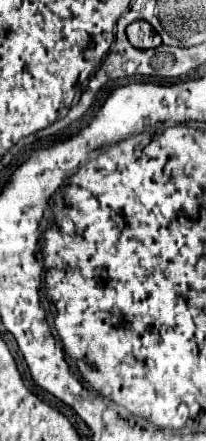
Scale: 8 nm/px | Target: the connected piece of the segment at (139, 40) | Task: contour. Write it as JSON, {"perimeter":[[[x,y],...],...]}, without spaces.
{"perimeter":[[[133,21],[127,25],[127,37],[137,49],[153,49],[161,45],[159,33],[147,21]]]}

